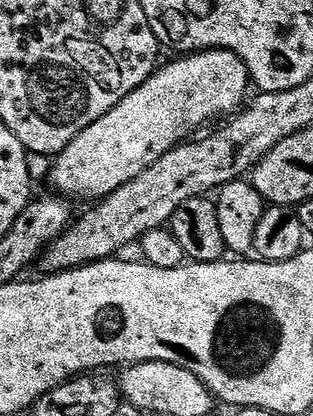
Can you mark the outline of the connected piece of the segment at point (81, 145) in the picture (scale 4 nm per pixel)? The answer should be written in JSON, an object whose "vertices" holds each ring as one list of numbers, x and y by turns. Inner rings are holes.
{"vertices":[[208,49,175,58,179,59,165,64,164,67,162,64,147,80,134,87,117,106,109,109,109,113,105,113,97,121,93,121,93,125,77,133,65,145,63,151,54,156,51,183,59,190,56,192,67,197,88,195,91,201,101,200,109,193,121,189,121,185,133,181,146,167,156,163,160,155,169,153,180,143,202,132,204,130,202,127,206,123,211,123,214,119,226,120,244,106,248,98,247,87,249,88,247,66,232,51]]}

